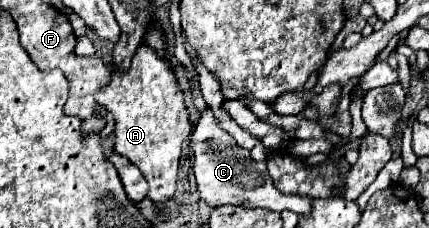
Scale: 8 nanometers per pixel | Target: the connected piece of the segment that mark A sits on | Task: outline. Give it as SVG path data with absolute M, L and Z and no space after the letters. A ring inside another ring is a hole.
M143 42L143 44L139 44L139 48L135 52L129 70L121 70L111 64L111 82L107 86L103 86L95 98L103 108L107 108L115 116L115 152L125 156L127 160L131 160L143 172L145 180L149 182L147 196L155 204L163 204L165 200L169 200L173 196L175 184L177 184L181 146L189 138L189 132L191 132L187 108L183 102L183 88L177 82L175 70L169 66L169 62L163 56L159 56L159 52L155 48L151 48L149 44Z

